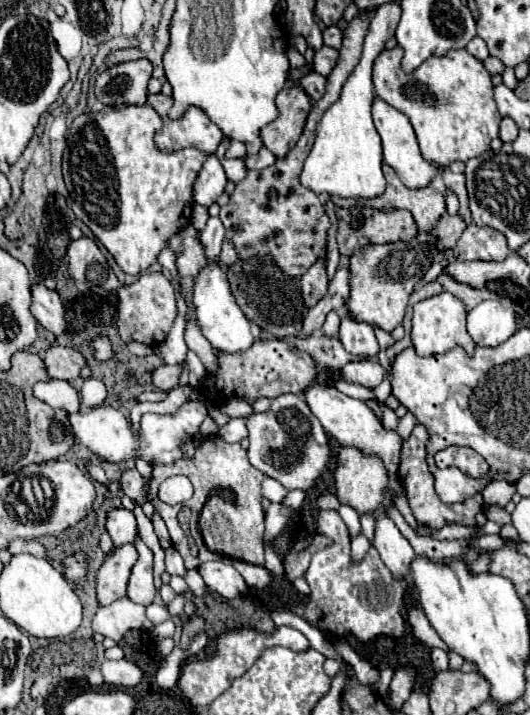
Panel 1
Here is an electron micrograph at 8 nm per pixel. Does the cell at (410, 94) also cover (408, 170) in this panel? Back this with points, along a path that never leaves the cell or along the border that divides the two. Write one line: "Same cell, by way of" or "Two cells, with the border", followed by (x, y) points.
Two cells, with the border (376, 95), (387, 102), (387, 104), (393, 106), (393, 108), (407, 115), (407, 118), (409, 118), (413, 125), (423, 158), (438, 164), (442, 169)

